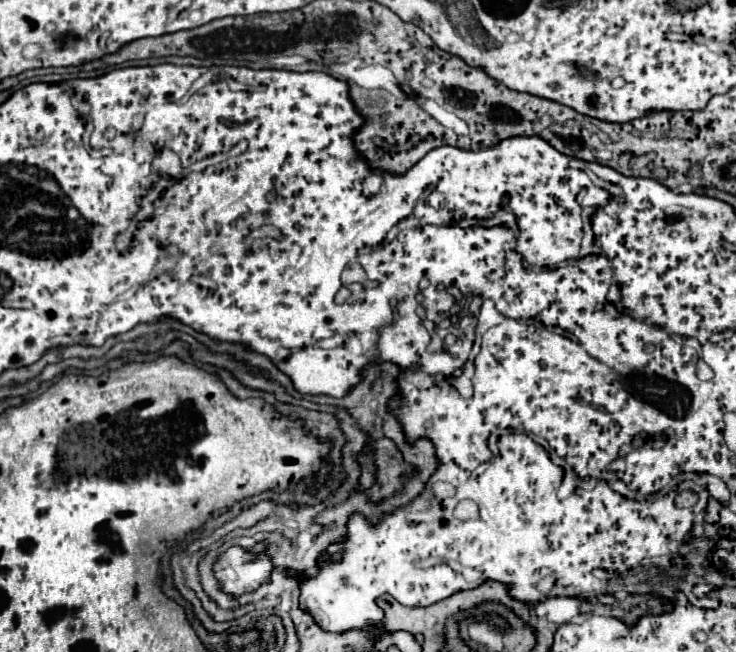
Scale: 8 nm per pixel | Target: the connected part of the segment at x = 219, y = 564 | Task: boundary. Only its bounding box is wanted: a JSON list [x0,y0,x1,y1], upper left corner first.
[214,542,274,598]

